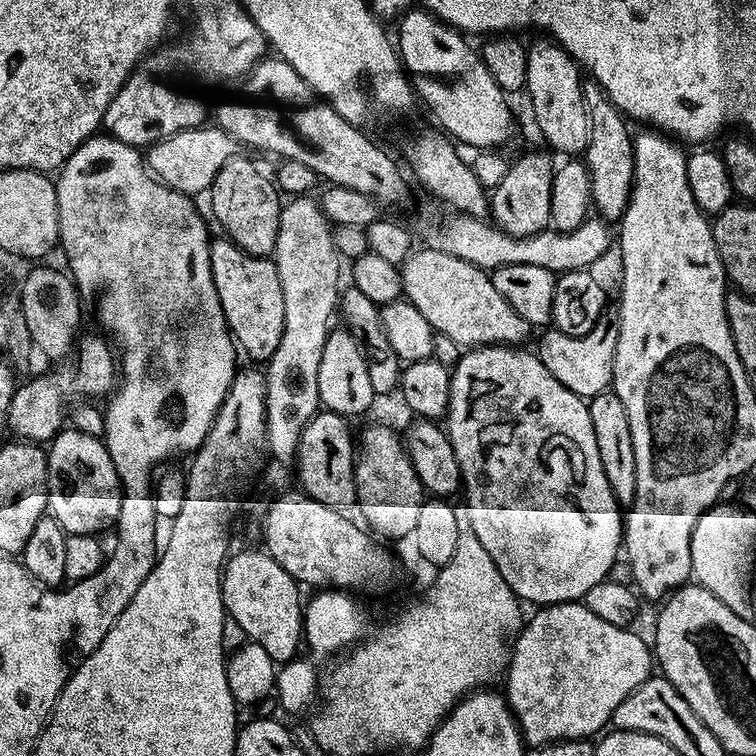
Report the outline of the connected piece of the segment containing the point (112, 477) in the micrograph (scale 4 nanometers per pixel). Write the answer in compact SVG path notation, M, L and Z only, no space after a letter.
M66 428L57 433L49 445L48 458L48 503L51 515L63 526L67 534L97 535L99 531L115 523L120 516L123 496L117 471L109 456L105 443L96 436L82 433L73 428Z

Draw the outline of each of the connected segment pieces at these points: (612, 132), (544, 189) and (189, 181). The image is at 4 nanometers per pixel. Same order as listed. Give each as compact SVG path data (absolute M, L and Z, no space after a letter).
M593 80L583 83L583 100L587 104L588 118L591 122L590 138L584 153L584 163L591 174L592 200L595 211L603 219L614 222L623 216L628 207L629 194L633 178L633 135L627 126L627 119L616 105L610 102L608 96Z
M547 151L528 152L513 159L506 170L506 178L490 192L490 220L511 236L529 236L545 231L551 225L550 190L552 189L553 157Z
M219 126L208 127L187 128L159 144L151 145L146 152L149 172L167 188L183 192L186 196L196 198L199 192L207 193L214 178L218 178L218 170L222 170L224 163L238 152L238 145L230 134L226 134Z

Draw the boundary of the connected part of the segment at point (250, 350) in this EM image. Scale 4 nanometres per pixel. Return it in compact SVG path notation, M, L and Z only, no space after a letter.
M227 238L213 239L210 243L210 270L214 278L214 290L222 302L224 317L232 339L252 360L266 362L278 350L278 342L284 329L282 306L282 282L278 282L275 259L251 256Z

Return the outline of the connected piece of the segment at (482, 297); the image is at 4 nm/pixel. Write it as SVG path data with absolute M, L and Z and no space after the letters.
M421 247L413 250L403 264L399 265L403 295L414 306L418 306L422 318L430 322L433 332L450 338L456 344L471 350L486 344L507 344L520 346L525 343L530 326L512 307L494 286L491 275L485 269L474 266L470 262L462 262L462 258L454 258L454 254L442 254L442 250Z

